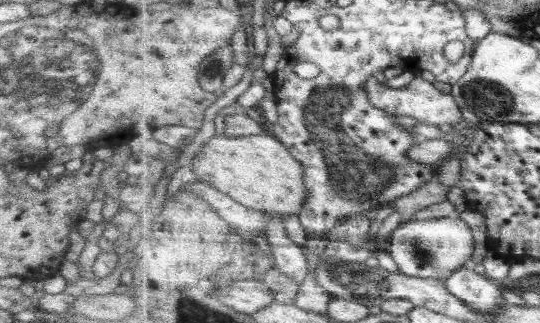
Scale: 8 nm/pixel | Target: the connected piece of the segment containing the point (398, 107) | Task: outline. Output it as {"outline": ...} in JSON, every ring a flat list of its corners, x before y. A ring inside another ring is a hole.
{"outline":[[375,77,369,79,367,84,369,90,369,98,373,102,373,106,387,110,391,114,399,116,412,116,418,121,425,124,450,124,456,125,463,121,463,112,461,106,453,94,441,91,437,85,422,77,415,77,408,86,402,88,392,88,379,82]]}

